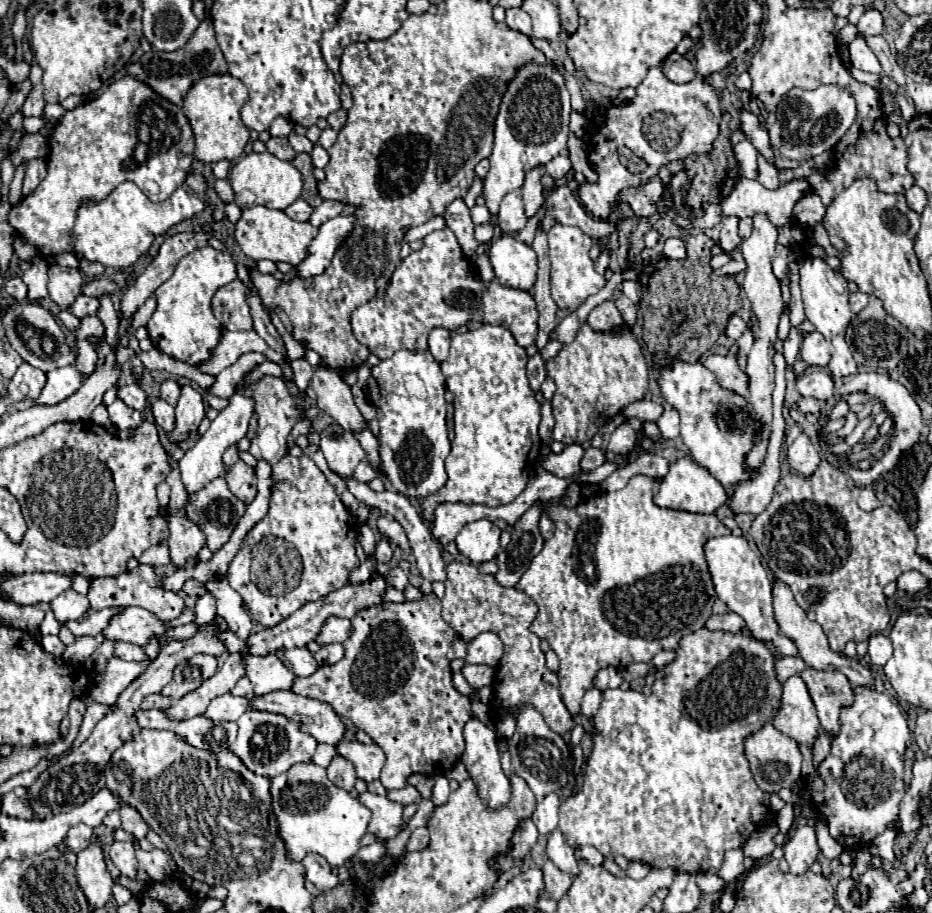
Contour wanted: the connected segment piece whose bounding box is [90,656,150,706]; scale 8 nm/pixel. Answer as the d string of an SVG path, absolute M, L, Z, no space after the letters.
M118 656L110 658L104 672L96 676L94 686L90 690L90 696L98 702L98 704L106 704L112 706L120 692L150 664L150 660L144 662L126 662L120 660Z

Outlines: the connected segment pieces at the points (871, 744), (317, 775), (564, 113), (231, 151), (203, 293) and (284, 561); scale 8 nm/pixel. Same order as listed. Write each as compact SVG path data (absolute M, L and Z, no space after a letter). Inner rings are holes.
M870 688L856 690L854 704L850 708L842 708L840 720L842 730L832 740L830 756L816 768L814 776L806 778L806 784L812 790L814 806L828 820L832 838L848 850L856 850L870 844L870 840L882 834L886 826L898 816L898 804L904 796L904 755L910 740L910 730L898 700Z
M314 762L296 764L288 772L272 778L270 792L280 824L280 838L292 860L302 860L306 854L316 852L336 868L350 862L360 850L360 840L370 822L370 810L348 790L332 784L326 776L326 768L320 768Z
M526 64L522 70L518 70L516 78L508 84L508 90L502 98L500 104L500 112L496 118L496 126L494 126L494 150L490 156L490 170L484 178L484 186L482 186L482 196L486 200L486 208L490 210L490 214L498 212L500 200L508 194L518 190L524 184L524 176L528 170L540 166L540 164L548 164L554 156L558 156L562 150L566 150L568 146L568 118L570 118L570 94L566 90L566 82L564 76L558 72L558 68L554 68L552 64L548 66L540 66L540 64Z
M216 74L216 76L206 76L198 80L190 92L184 98L184 112L190 120L190 126L194 130L196 138L196 150L194 156L204 162L218 162L218 160L236 160L242 156L244 146L250 140L248 128L240 120L240 108L248 100L248 88L232 78L230 74Z
M200 248L184 256L178 262L172 278L160 284L154 292L156 310L146 326L152 344L160 352L192 366L198 366L200 362L210 358L210 350L218 344L222 332L220 322L212 314L210 300L220 286L236 278L238 278L236 262L228 252L218 252L214 248Z
M284 456L274 468L274 490L270 500L268 514L246 534L242 548L234 556L230 568L228 568L228 582L240 596L244 598L250 616L260 622L266 628L276 626L284 618L288 618L294 610L304 606L310 600L318 600L326 596L328 592L348 584L348 574L352 568L358 568L360 560L356 556L356 542L358 542L358 526L356 520L352 520L352 514L346 510L334 488L328 484L320 468L308 458L292 458ZM276 540L284 540L290 544L296 552L270 552L270 546L276 544Z

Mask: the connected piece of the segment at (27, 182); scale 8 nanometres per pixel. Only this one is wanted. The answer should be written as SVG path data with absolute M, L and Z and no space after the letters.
M30 160L28 168L26 168L26 176L24 176L24 184L22 184L22 196L32 194L38 184L44 180L46 176L46 162L44 160Z

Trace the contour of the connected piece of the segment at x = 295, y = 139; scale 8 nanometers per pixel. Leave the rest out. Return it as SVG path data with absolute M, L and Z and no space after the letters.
M294 132L288 136L288 140L296 152L312 152L312 148L314 148L314 142L310 142L306 136L298 136Z

